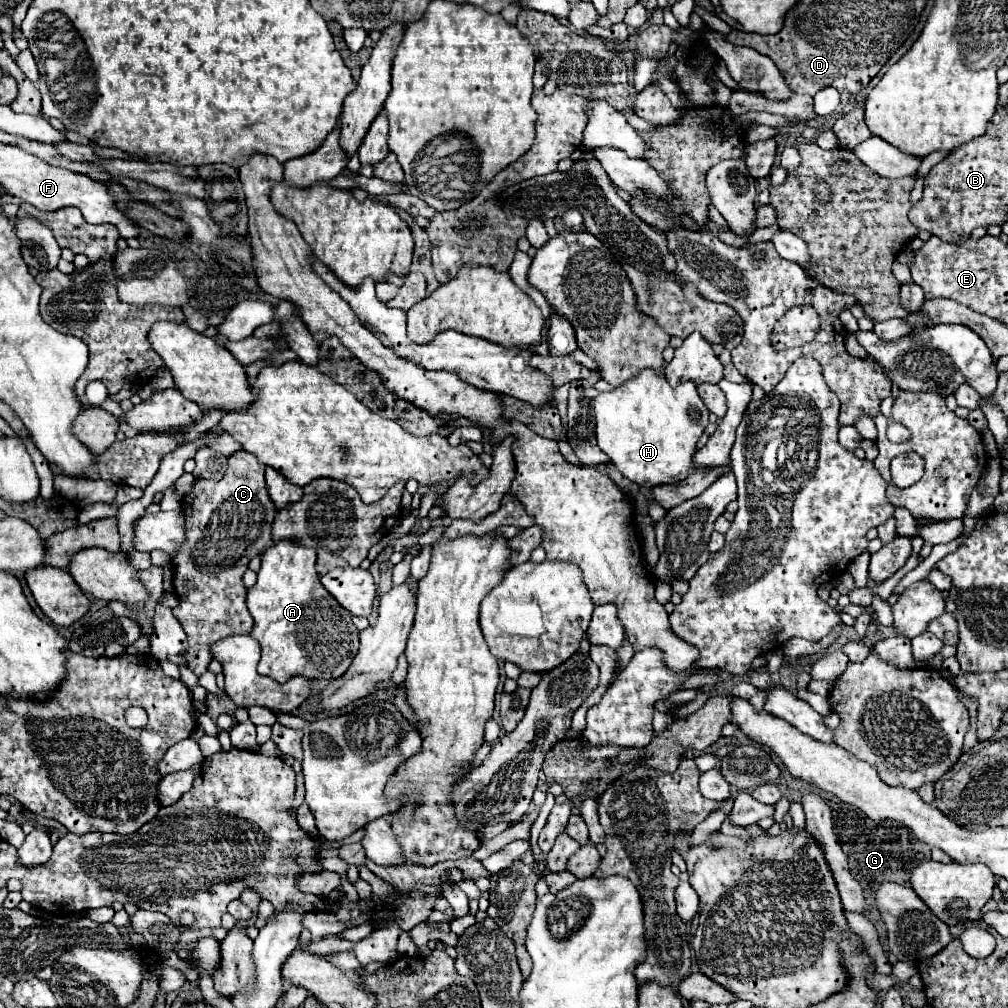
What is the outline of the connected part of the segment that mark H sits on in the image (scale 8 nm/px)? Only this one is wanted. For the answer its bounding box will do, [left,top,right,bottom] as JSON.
[593,369,709,489]

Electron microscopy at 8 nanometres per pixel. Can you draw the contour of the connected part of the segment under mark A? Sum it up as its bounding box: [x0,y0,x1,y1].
[247,541,359,683]

